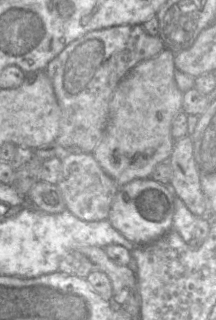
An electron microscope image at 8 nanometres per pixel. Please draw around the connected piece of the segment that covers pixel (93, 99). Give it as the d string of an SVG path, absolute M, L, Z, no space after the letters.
M120 25L90 31L68 44L51 60L45 72L52 82L61 115L55 140L56 156L62 160L71 153L92 153L100 142L109 118L109 104L119 82L141 61L157 56L165 49L159 36L152 36L142 25Z

